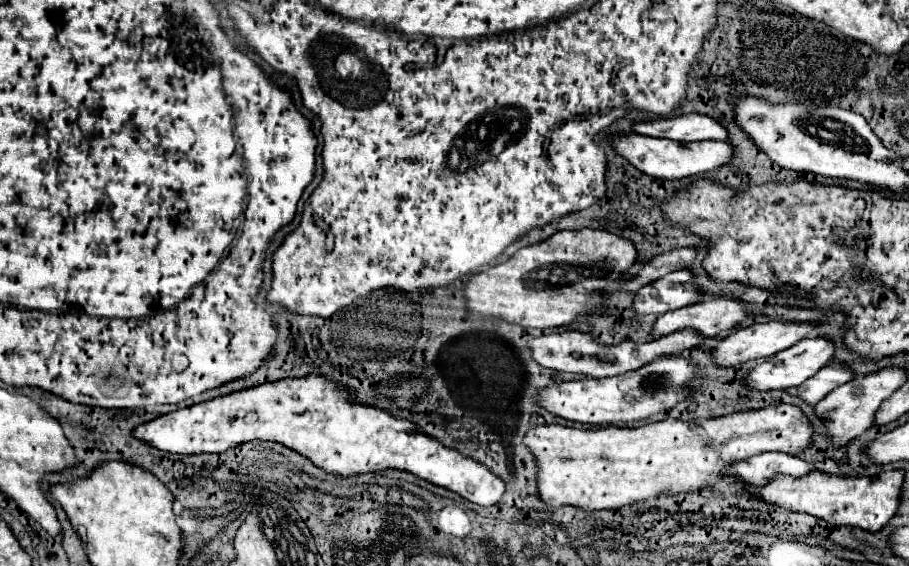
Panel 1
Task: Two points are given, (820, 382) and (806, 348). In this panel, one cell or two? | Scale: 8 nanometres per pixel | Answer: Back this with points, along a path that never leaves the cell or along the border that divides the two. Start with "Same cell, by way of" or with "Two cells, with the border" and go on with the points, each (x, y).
Two cells, with the border (785, 390), (804, 383), (815, 373), (818, 373), (819, 369), (822, 369), (831, 362)

